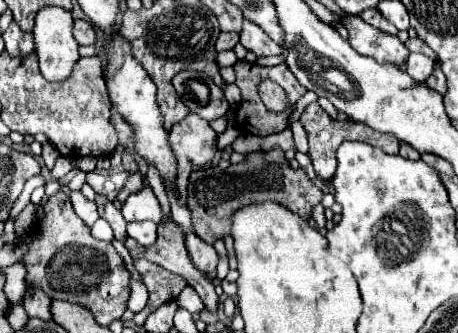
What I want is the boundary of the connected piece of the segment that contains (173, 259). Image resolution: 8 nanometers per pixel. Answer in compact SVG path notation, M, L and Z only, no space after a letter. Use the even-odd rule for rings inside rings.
M172 217L159 225L158 239L156 239L154 245L144 247L144 245L138 245L132 237L128 237L128 239L126 239L126 249L130 251L130 255L132 255L134 259L140 259L140 257L142 257L142 259L148 259L148 261L152 261L152 263L156 263L156 265L160 265L160 267L164 267L164 269L168 269L168 271L174 271L176 275L184 277L184 279L188 281L188 285L202 297L206 309L210 309L212 313L218 311L218 295L216 295L216 291L214 291L214 285L212 285L212 281L208 281L208 279L192 265L190 255L188 255L188 251L186 251L186 245L184 245L182 227L180 227L178 223L174 223Z

